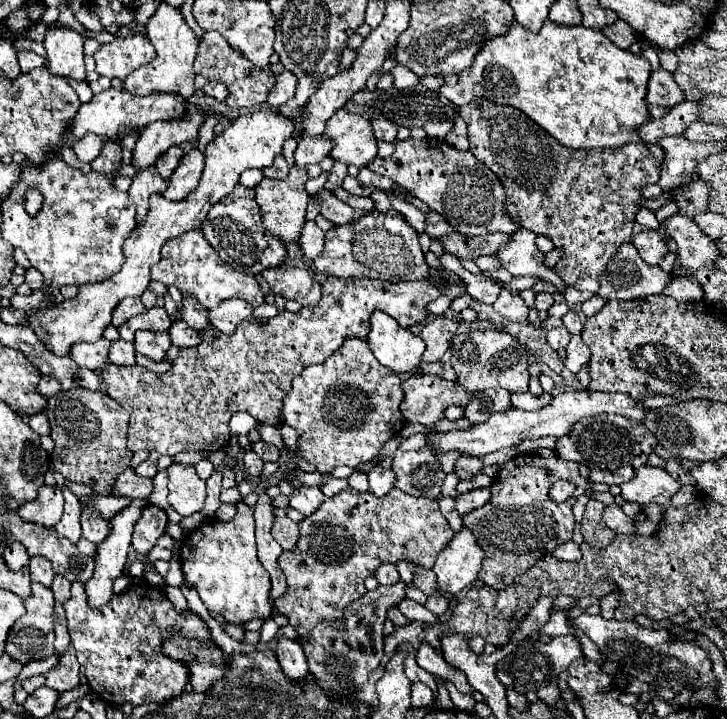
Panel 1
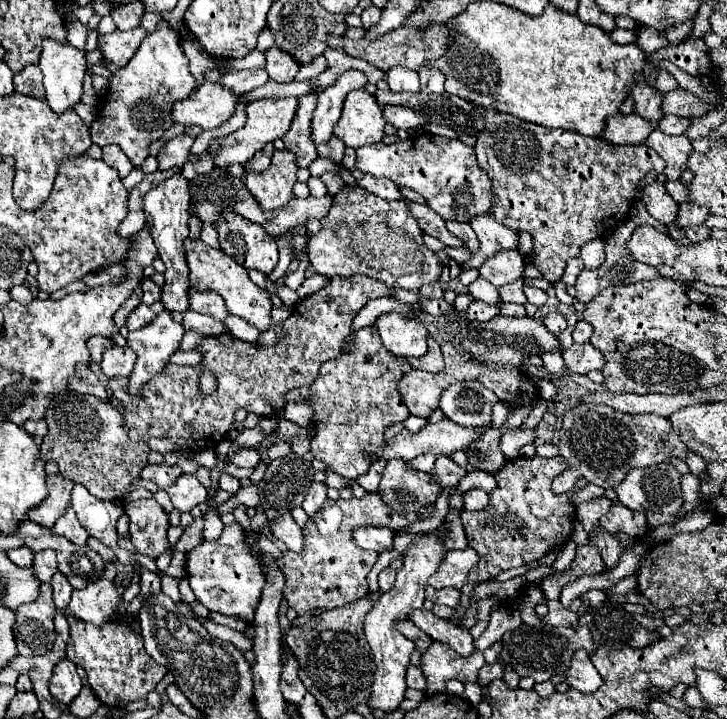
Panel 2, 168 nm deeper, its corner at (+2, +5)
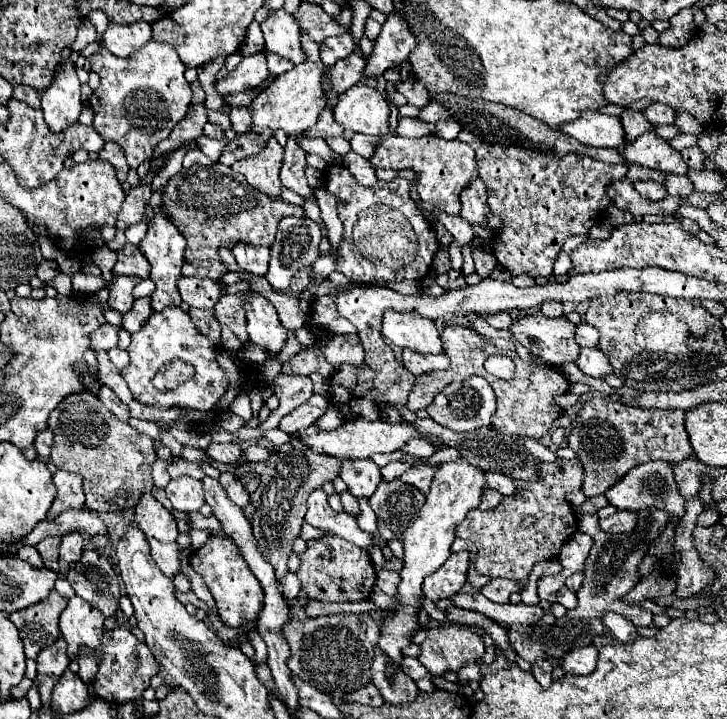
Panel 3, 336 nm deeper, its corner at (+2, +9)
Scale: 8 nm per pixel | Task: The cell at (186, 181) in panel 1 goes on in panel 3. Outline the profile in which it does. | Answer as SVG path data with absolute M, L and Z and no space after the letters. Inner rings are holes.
M159 205L155 209L155 217L145 219L147 221L147 235L141 241L139 249L141 253L147 257L147 261L151 263L151 279L155 281L157 289L151 295L153 301L153 309L161 311L165 307L173 307L173 305L181 305L181 295L177 293L177 279L181 277L181 265L183 265L183 253L185 253L185 237L181 237L181 233L177 233L177 227L173 225L173 221L169 221L169 217L165 217L165 209L163 205Z

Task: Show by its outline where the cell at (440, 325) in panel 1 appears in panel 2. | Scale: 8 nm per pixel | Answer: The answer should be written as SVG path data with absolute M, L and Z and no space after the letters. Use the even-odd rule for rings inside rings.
M429 337L429 351L423 355L423 357L417 357L417 359L411 359L407 361L413 369L421 369L421 371L429 371L429 373L441 373L445 369L445 361L443 361L443 355L441 355L441 349L439 349L439 343Z

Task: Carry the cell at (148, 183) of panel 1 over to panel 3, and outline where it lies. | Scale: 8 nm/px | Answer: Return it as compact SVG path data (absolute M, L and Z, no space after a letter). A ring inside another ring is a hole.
M137 185L137 187L131 187L127 193L125 193L125 201L123 201L123 207L117 215L117 235L113 241L109 241L107 245L113 249L113 251L121 251L123 245L127 243L125 239L125 229L133 223L139 223L143 219L143 211L145 211L145 205L147 201L151 199L151 185Z

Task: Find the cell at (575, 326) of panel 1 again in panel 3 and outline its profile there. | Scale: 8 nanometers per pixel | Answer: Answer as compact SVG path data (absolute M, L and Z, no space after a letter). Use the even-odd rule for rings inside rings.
M581 321L581 323L577 325L575 341L577 341L581 347L597 347L597 341L599 341L599 333L597 333L597 329L593 329L589 323Z

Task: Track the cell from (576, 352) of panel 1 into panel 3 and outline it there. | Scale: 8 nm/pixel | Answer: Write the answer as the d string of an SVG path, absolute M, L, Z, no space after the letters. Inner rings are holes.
M581 347L579 357L577 357L575 363L589 377L603 377L603 375L613 371L605 353L601 349L593 349L593 347Z

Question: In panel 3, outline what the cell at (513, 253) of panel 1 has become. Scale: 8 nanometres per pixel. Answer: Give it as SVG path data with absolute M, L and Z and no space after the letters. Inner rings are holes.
M477 177L463 193L461 193L461 217L471 225L487 225L487 217L491 215L487 203L487 187Z

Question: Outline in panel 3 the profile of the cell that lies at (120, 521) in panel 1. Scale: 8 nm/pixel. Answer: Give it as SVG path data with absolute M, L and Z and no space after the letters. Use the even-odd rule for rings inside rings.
M75 595L69 599L59 619L59 629L67 641L69 659L77 657L77 651L81 645L87 645L91 649L99 647L99 641L103 635L103 621L105 621L105 615L93 605L81 601L81 597Z

